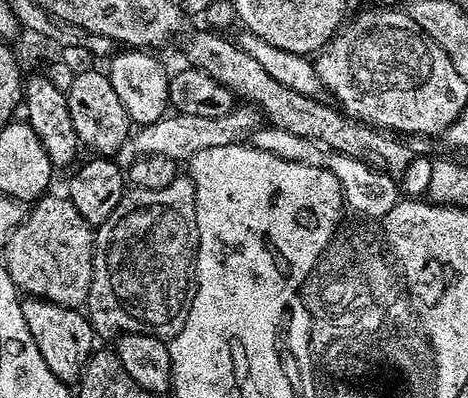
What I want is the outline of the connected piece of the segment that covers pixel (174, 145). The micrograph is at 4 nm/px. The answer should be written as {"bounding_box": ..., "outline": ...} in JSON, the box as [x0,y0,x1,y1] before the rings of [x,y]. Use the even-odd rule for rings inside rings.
{"bounding_box":[130,104,261,164],"outline":[[[239,104],[235,109],[229,111],[225,116],[189,116],[188,114],[180,114],[178,112],[168,112],[161,120],[157,120],[153,124],[145,124],[138,127],[130,135],[130,149],[135,149],[136,155],[156,154],[157,156],[169,156],[169,160],[180,164],[190,163],[193,156],[197,156],[197,152],[205,152],[205,148],[225,148],[226,146],[234,146],[242,143],[244,140],[250,139],[255,131],[261,125],[261,114],[254,105]]]}

